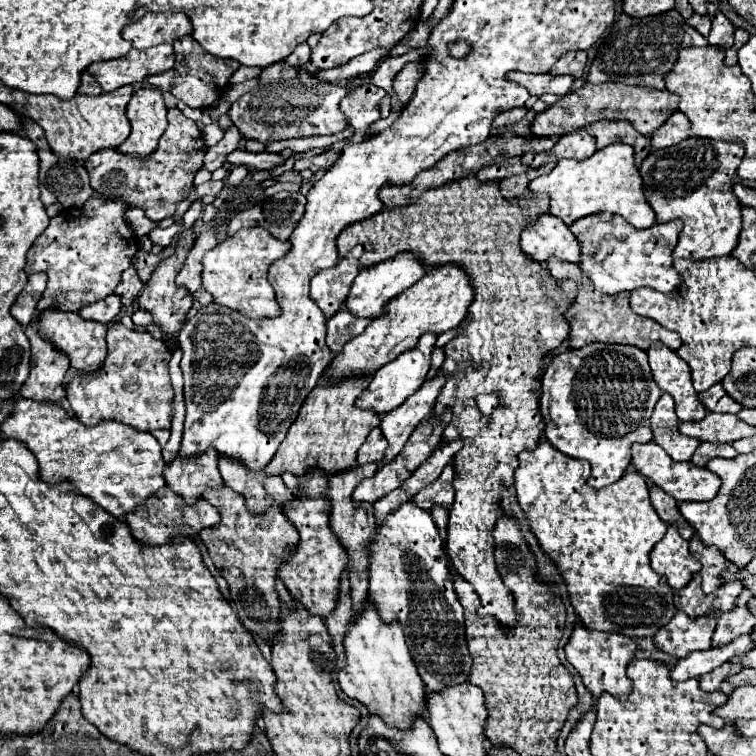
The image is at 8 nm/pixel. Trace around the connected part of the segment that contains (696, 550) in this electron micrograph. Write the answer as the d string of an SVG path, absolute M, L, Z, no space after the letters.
M698 537L690 539L690 553L702 563L702 589L706 595L714 593L714 589L718 589L722 585L720 573L722 571L738 571L726 557L722 557L722 553L714 547L704 547L702 541Z

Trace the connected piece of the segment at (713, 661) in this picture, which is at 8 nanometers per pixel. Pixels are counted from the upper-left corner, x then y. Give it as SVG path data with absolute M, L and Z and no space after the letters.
M742 635L736 641L724 645L724 647L716 647L716 649L706 649L700 653L690 653L690 657L684 657L676 663L676 667L670 669L670 679L672 681L686 681L692 677L700 677L712 669L716 669L718 665L730 661L736 655L742 655L746 651L750 651L754 647L750 635Z

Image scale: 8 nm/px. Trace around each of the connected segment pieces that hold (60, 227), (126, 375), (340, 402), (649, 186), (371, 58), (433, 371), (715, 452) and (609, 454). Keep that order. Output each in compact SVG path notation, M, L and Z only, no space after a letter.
M96 193L84 207L64 209L50 219L46 233L34 241L26 255L26 273L44 271L48 275L48 289L38 311L52 307L78 311L80 307L114 293L122 271L132 265L132 259L138 253L136 235L126 223L124 213L126 205L122 201L110 201Z
M114 323L108 331L108 355L102 369L96 373L80 373L68 389L66 397L86 427L94 427L100 421L122 421L138 431L170 429L172 423L172 399L174 391L168 375L170 349L164 341L154 339L150 333L126 329L122 323Z
M326 377L320 379L320 385L316 385L310 391L310 397L306 397L296 421L292 423L292 427L288 429L284 441L278 447L278 453L272 457L270 465L264 469L266 475L284 475L284 473L292 473L296 477L302 477L314 469L324 471L326 475L334 475L334 473L342 473L342 469L352 469L356 463L356 451L362 445L362 441L368 437L370 429L380 425L380 417L376 413L370 411L362 411L354 405L356 397L362 393L362 389L366 389L366 385L370 383L370 377L352 377L352 379L342 379L342 381L328 381Z
M690 137L680 145L670 149L650 149L646 161L640 163L638 171L642 173L642 189L646 193L646 201L656 213L658 223L666 223L672 219L680 219L684 229L680 233L680 241L674 249L674 257L680 259L714 259L730 255L734 245L738 243L738 233L742 231L742 205L732 191L734 175L744 157L744 147L738 143L728 141L714 141L714 139L696 139Z
M372 49L372 51L366 51L358 57L354 57L350 63L346 65L340 65L340 67L334 67L334 69L326 69L326 71L318 71L316 75L324 81L344 81L344 79L350 79L350 77L356 77L356 75L362 75L362 73L370 73L376 69L376 65L386 59L390 53L390 49Z
M438 347L434 348L434 351L432 352L431 355L431 367L426 375L425 381L432 379L437 374L444 360L445 360L444 350Z
M700 443L700 447L696 449L696 453L692 455L692 463L698 467L704 467L710 459L714 457L724 457L724 459L734 459L736 451L732 449L730 443L726 445L718 445L718 443Z
M590 343L580 349L568 349L552 357L552 363L542 375L542 397L540 413L546 421L546 439L558 451L574 459L586 459L592 465L590 487L602 489L616 483L626 467L630 465L632 443L652 441L650 417L662 391L652 381L648 355L642 349L630 345L610 345L610 343Z

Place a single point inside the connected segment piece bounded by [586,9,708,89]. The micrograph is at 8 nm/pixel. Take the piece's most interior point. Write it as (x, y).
(640, 52)

